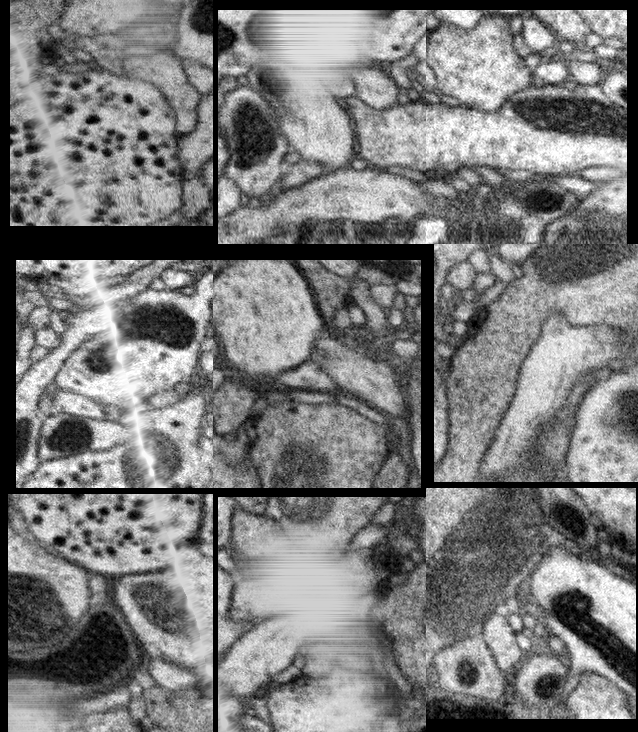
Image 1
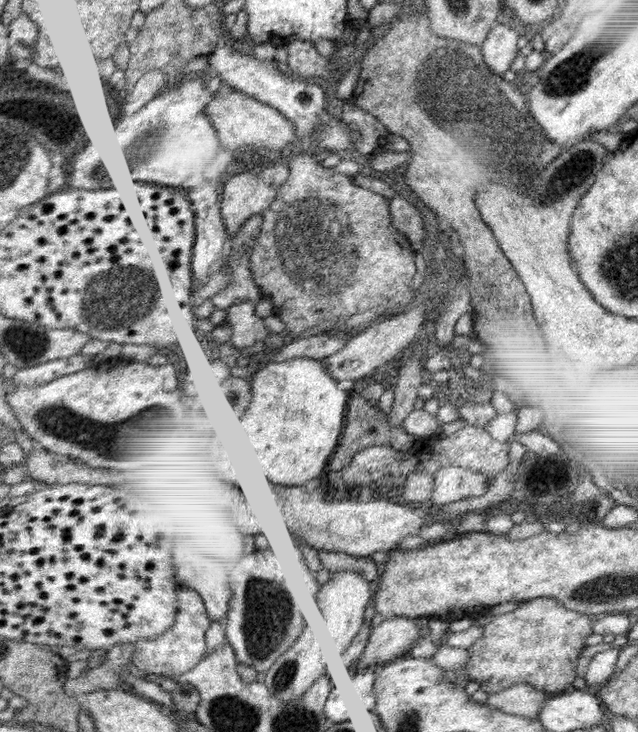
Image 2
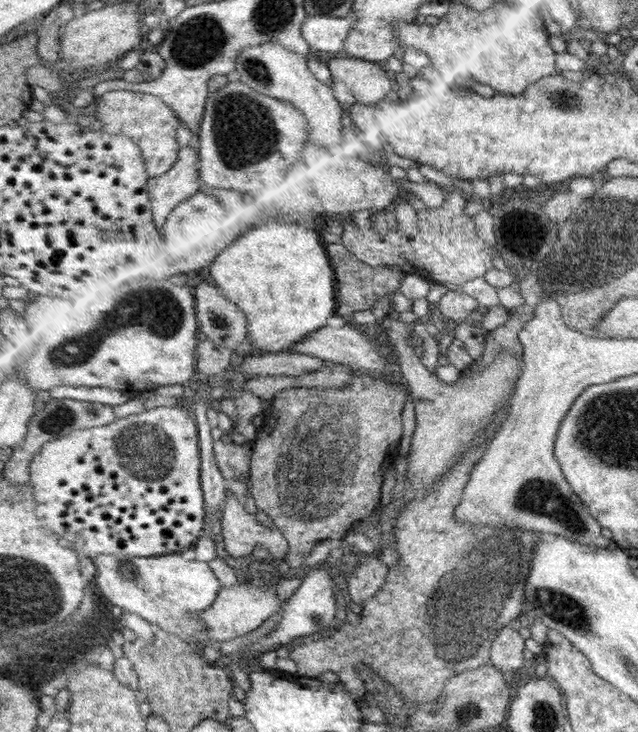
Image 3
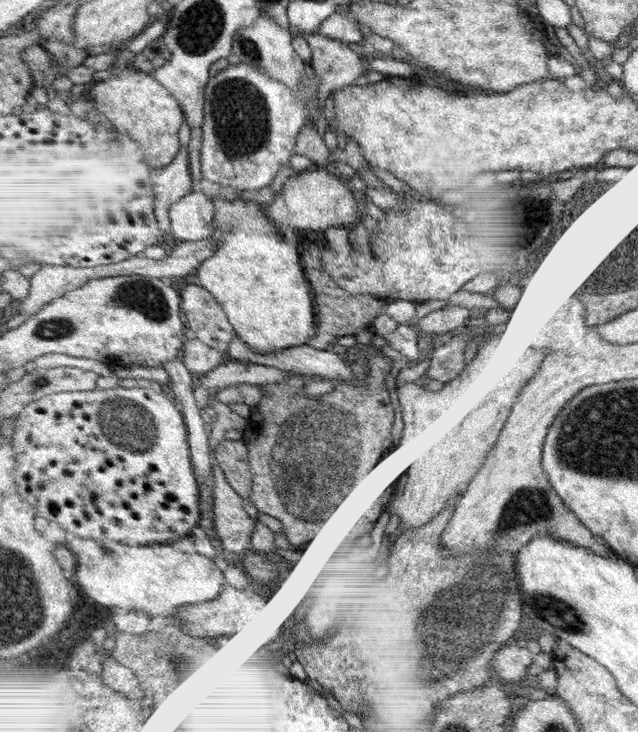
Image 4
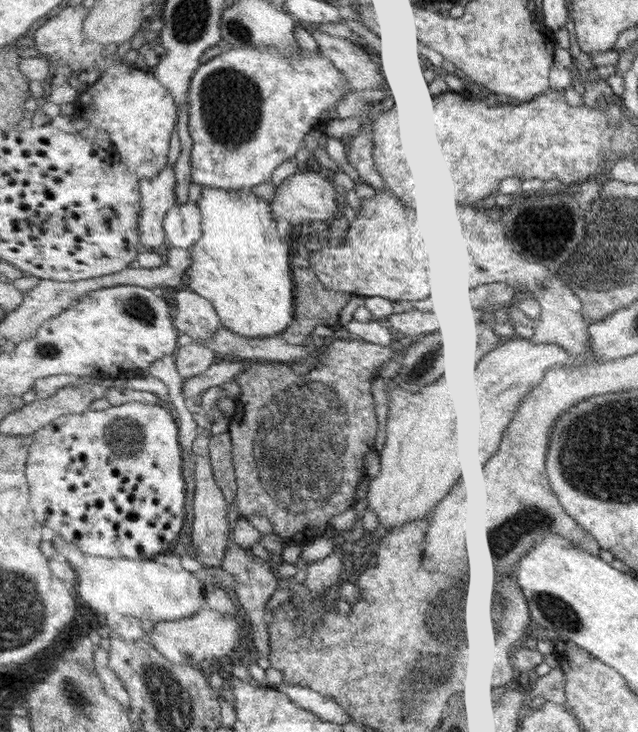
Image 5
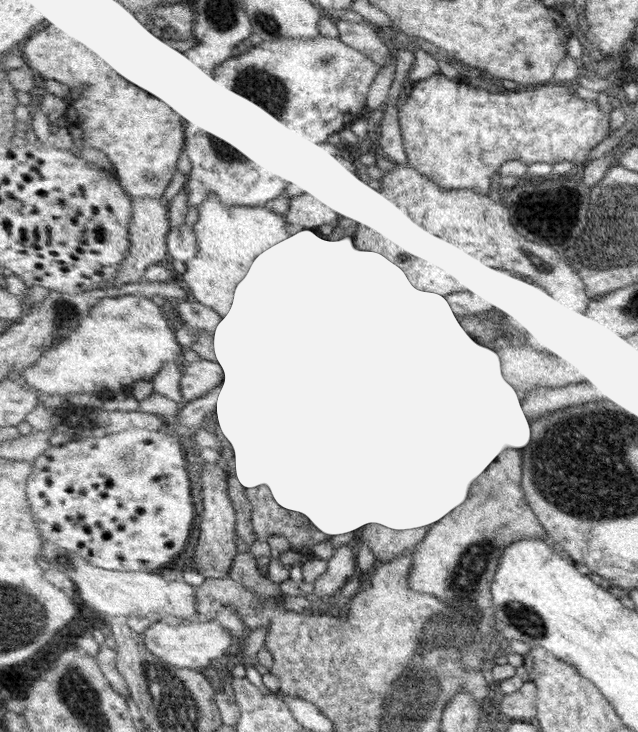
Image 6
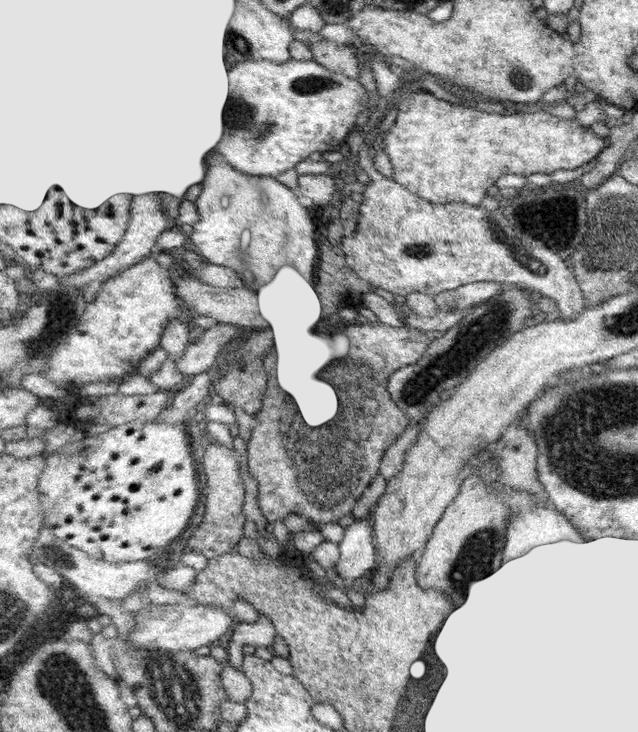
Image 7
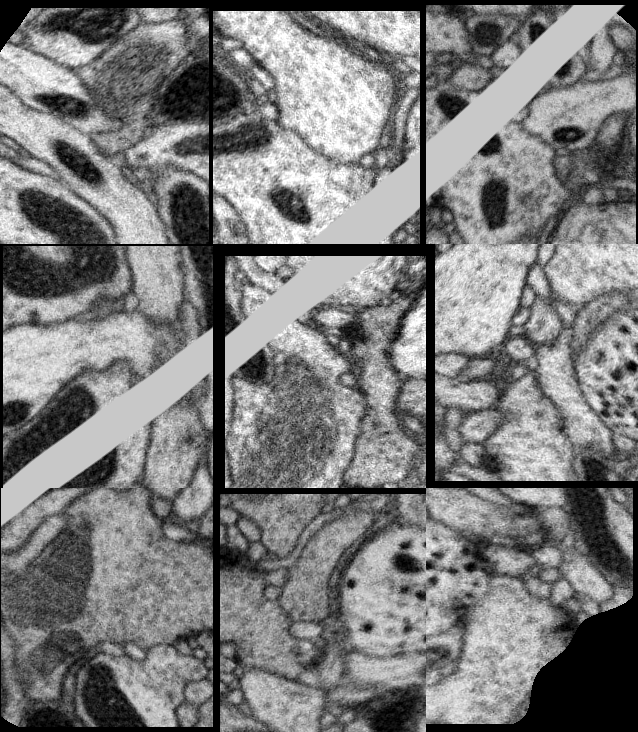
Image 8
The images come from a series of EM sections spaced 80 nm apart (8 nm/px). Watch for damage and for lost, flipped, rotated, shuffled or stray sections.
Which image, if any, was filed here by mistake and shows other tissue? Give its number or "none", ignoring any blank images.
none

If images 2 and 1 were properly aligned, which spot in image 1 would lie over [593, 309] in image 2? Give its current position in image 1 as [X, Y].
[578, 381]

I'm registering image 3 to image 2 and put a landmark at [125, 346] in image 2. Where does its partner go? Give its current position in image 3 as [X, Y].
[148, 405]

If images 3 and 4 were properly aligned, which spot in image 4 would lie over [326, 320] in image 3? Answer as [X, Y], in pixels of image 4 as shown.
[309, 342]

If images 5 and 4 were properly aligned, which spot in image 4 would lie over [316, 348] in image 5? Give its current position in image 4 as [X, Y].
[340, 359]

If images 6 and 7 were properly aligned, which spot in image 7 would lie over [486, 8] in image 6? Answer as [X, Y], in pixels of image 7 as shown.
[475, 29]

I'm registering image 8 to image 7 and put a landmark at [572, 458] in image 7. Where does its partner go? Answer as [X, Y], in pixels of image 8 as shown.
[63, 272]

